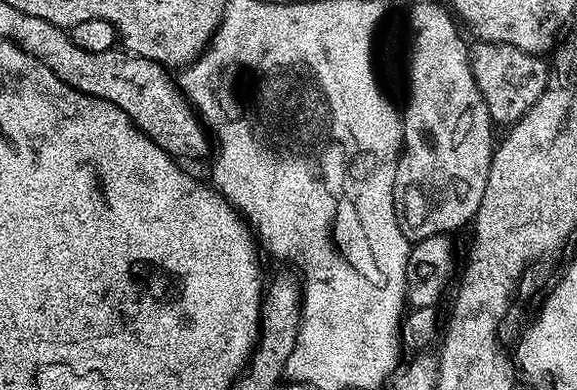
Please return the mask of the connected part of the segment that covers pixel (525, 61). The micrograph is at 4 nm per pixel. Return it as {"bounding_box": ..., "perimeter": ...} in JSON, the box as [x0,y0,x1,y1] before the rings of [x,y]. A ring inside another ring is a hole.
{"bounding_box":[470,42,549,125],"perimeter":[[[473,42],[470,58],[476,84],[486,101],[488,112],[492,115],[493,124],[511,125],[518,122],[548,87],[549,60],[532,55],[529,51],[523,51],[509,43]]]}

